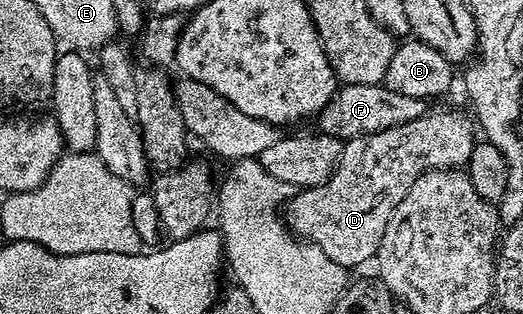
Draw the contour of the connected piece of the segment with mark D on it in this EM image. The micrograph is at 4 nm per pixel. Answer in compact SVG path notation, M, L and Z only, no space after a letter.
M453 108L426 110L411 122L344 141L331 178L289 197L283 209L289 231L319 246L331 262L339 262L346 270L368 260L370 263L380 250L387 222L415 180L429 169L464 169L468 165L475 143L475 124L466 116Z

